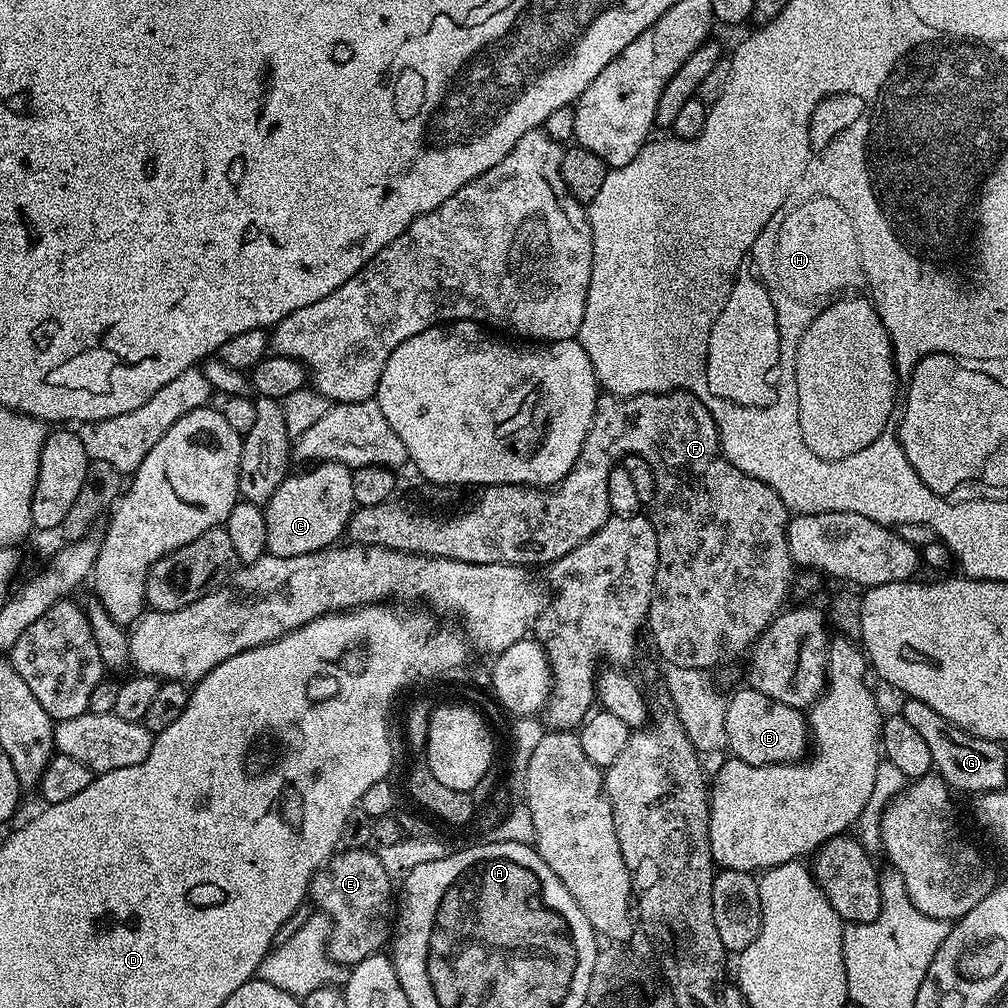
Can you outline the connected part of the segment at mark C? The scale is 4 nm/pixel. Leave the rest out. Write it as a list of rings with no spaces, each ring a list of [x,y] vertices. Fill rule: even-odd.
[[[322,460],[313,463],[307,470],[285,476],[282,486],[274,490],[274,494],[263,505],[264,517],[266,518],[266,546],[267,555],[278,558],[294,558],[298,554],[310,554],[320,552],[323,548],[333,547],[337,543],[339,536],[345,535],[348,520],[352,517],[354,509],[357,507],[354,502],[354,490],[352,489],[350,478],[352,469],[338,462]]]

